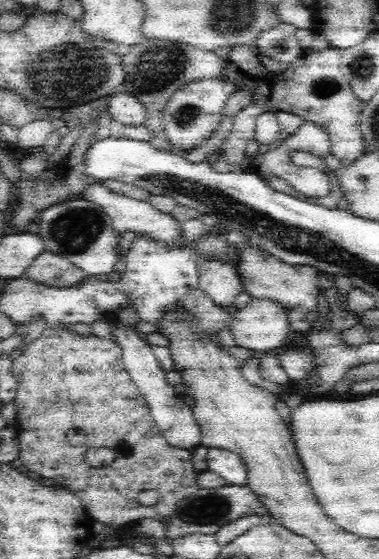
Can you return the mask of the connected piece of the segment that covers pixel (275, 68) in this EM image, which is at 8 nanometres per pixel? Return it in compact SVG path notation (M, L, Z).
M236 46L230 50L228 57L229 60L224 59L225 66L218 79L234 84L237 90L250 92L254 101L233 117L233 128L220 146L221 157L212 163L215 171L233 172L241 161L246 160L245 146L254 139L257 117L268 110L291 113L314 122L329 135L331 156L341 161L352 162L363 156L363 137L357 127L363 103L353 94L349 81L340 69L339 49L307 50L284 68L273 58L262 54L259 47Z

